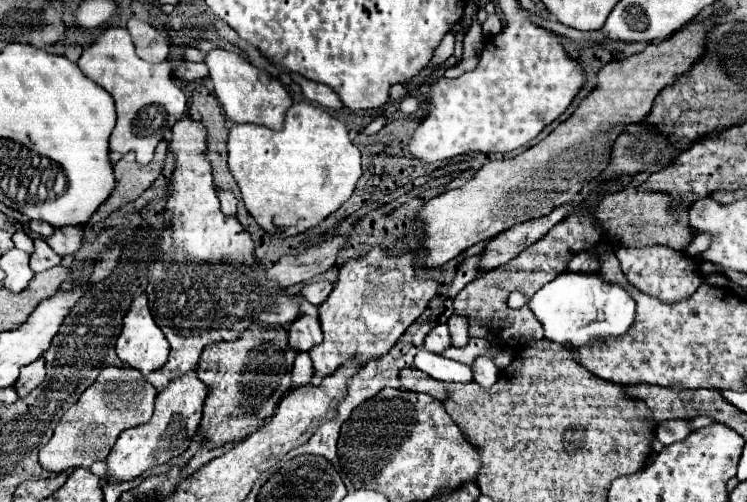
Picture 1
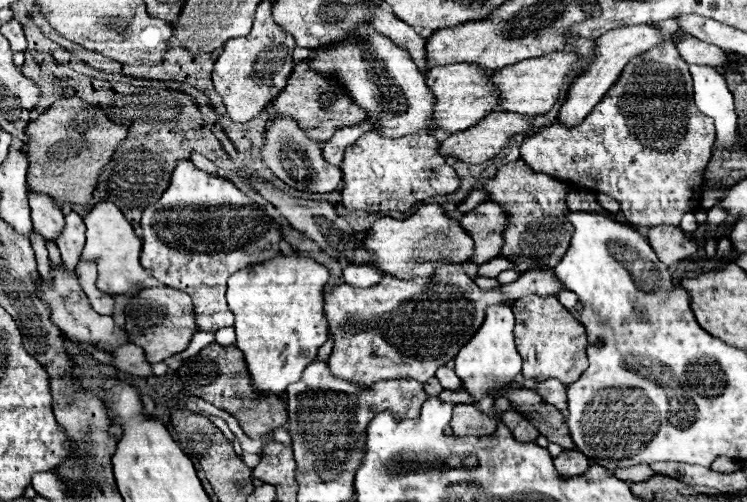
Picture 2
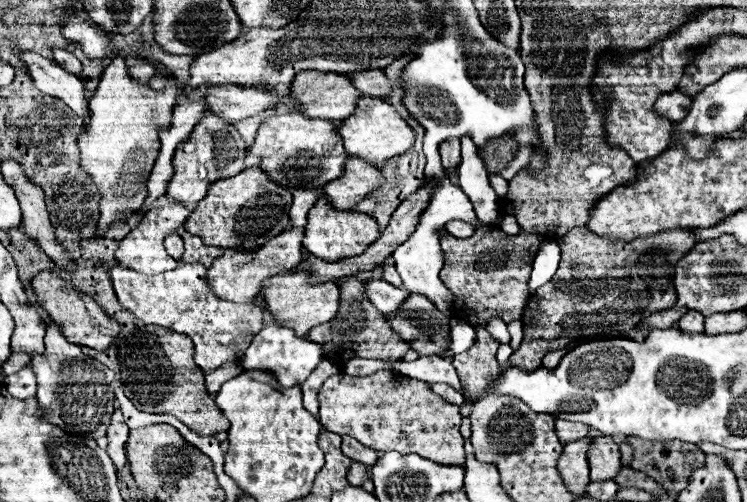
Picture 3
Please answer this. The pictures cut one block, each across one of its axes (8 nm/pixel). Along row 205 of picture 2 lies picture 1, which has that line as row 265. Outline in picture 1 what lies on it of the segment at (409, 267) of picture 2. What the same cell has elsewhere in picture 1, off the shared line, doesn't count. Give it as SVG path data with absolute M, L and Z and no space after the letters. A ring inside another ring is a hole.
M690 22L670 38L658 42L658 44L648 44L640 54L632 54L628 58L616 60L600 68L598 72L598 86L580 102L580 106L574 110L574 114L560 122L542 142L536 146L512 156L512 158L500 158L500 160L488 160L470 182L466 182L462 188L448 190L424 204L424 208L418 212L418 222L420 228L424 230L424 248L428 250L426 266L442 266L448 260L456 258L462 254L466 248L478 244L480 240L490 240L496 234L512 228L514 224L546 216L550 214L556 206L562 206L566 202L572 202L574 196L582 190L582 186L596 182L602 172L606 170L610 152L612 152L612 142L616 136L624 130L626 124L632 122L642 122L644 116L648 116L652 102L656 94L674 82L676 76L682 72L690 70L690 66L702 58L704 54L704 38L706 32L710 30L710 24L704 22Z

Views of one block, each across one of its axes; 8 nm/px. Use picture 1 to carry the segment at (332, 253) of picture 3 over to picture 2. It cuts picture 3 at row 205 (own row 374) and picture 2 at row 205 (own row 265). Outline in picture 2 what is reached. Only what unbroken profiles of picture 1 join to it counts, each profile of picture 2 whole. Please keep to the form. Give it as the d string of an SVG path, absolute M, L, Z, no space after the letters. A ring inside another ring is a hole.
M370 130L362 134L356 144L346 148L346 156L340 166L344 176L342 204L348 210L406 212L428 196L450 194L460 186L458 174L448 164L448 158L440 154L440 142L428 132L396 140L384 138L378 130Z

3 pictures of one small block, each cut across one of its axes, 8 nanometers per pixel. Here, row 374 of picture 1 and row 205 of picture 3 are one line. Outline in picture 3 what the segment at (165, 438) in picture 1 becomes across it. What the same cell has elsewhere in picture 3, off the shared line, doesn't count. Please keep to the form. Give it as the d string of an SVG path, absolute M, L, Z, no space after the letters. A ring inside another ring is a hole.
M204 116L192 130L190 138L182 142L176 148L174 154L174 176L166 188L166 196L172 198L174 202L180 202L182 206L194 210L198 202L206 196L206 190L224 178L232 178L234 174L244 170L244 158L246 158L246 144L234 132L234 126L226 124L218 116Z

